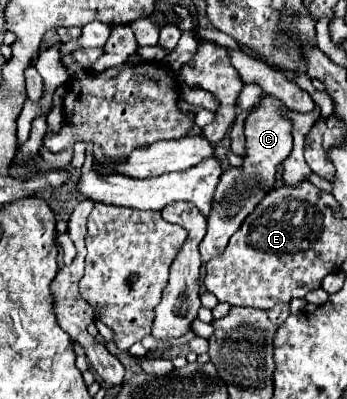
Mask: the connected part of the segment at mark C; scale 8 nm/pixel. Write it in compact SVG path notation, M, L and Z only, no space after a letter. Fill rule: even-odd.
M265 95L259 99L259 105L253 107L245 119L245 137L247 137L247 153L243 167L233 167L221 175L221 181L213 195L213 211L207 219L207 235L199 243L201 261L207 263L211 257L219 257L229 237L241 227L241 221L255 209L255 205L265 197L267 191L273 189L273 181L277 175L277 165L289 157L293 147L291 129L293 123L287 117L289 109L283 101L273 95Z

